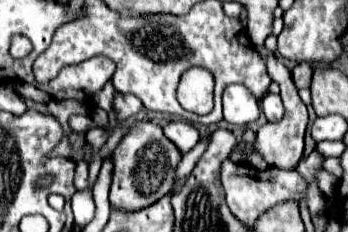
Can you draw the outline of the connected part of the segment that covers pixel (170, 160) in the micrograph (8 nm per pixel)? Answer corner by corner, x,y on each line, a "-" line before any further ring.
150,121
132,123
112,153
114,163
112,189
110,189
112,207
120,211
136,211
162,199
166,193
172,191
172,183
176,179
176,165
180,161
182,153
170,139
166,139
160,125

